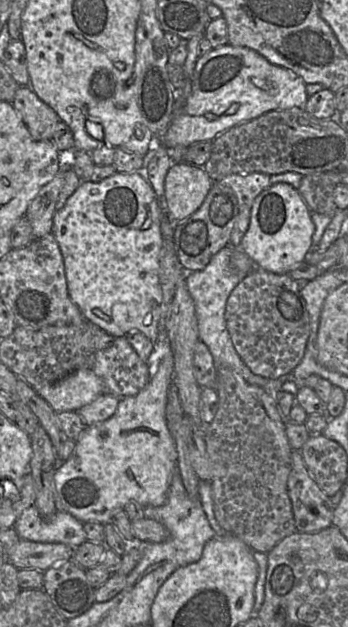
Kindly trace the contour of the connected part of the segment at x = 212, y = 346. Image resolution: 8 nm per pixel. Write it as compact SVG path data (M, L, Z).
M226 246L211 258L210 262L203 270L186 273L187 289L195 304L199 340L208 347L213 356L214 365L216 367L216 378L218 368L230 368L241 375L248 383L257 385L268 394L275 396L275 394L281 390L284 381L288 377L268 379L252 373L238 355L227 328L225 320L227 300L233 289L243 279L242 276L238 276L230 267L230 259L233 251L234 247Z

